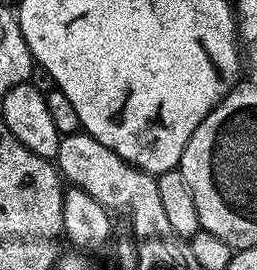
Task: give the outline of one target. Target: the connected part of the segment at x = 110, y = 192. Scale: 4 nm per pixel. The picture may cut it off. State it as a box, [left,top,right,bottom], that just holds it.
[54,134,161,216]

